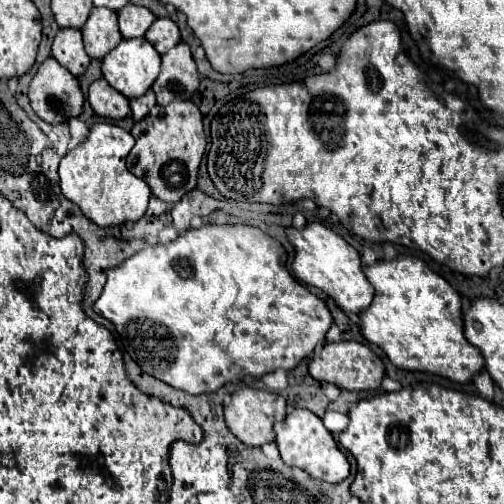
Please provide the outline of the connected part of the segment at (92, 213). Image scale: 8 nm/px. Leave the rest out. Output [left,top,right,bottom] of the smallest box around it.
[58,124,150,228]

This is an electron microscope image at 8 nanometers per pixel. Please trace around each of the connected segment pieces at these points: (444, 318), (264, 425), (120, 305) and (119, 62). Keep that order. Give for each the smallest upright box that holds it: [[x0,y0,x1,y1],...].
[[360,256,484,384],[224,388,286,446],[94,224,332,394],[102,38,160,122]]

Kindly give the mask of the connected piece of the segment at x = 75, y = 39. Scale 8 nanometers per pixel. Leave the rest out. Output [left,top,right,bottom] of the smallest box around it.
[52,30,90,78]

